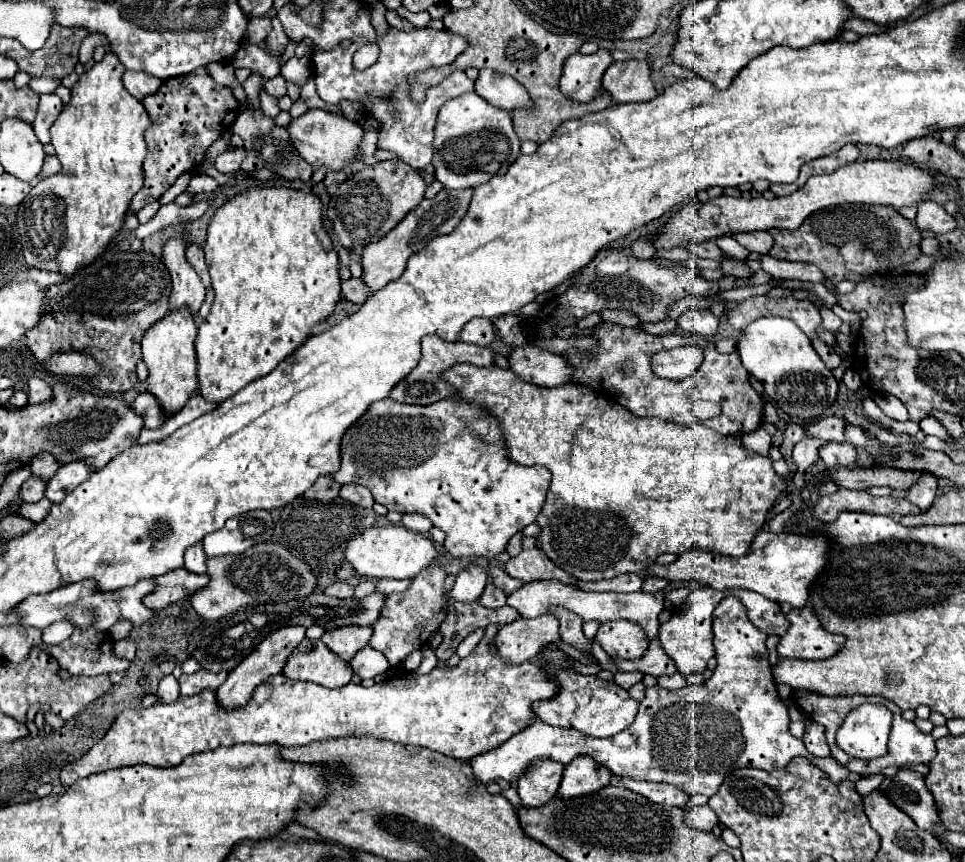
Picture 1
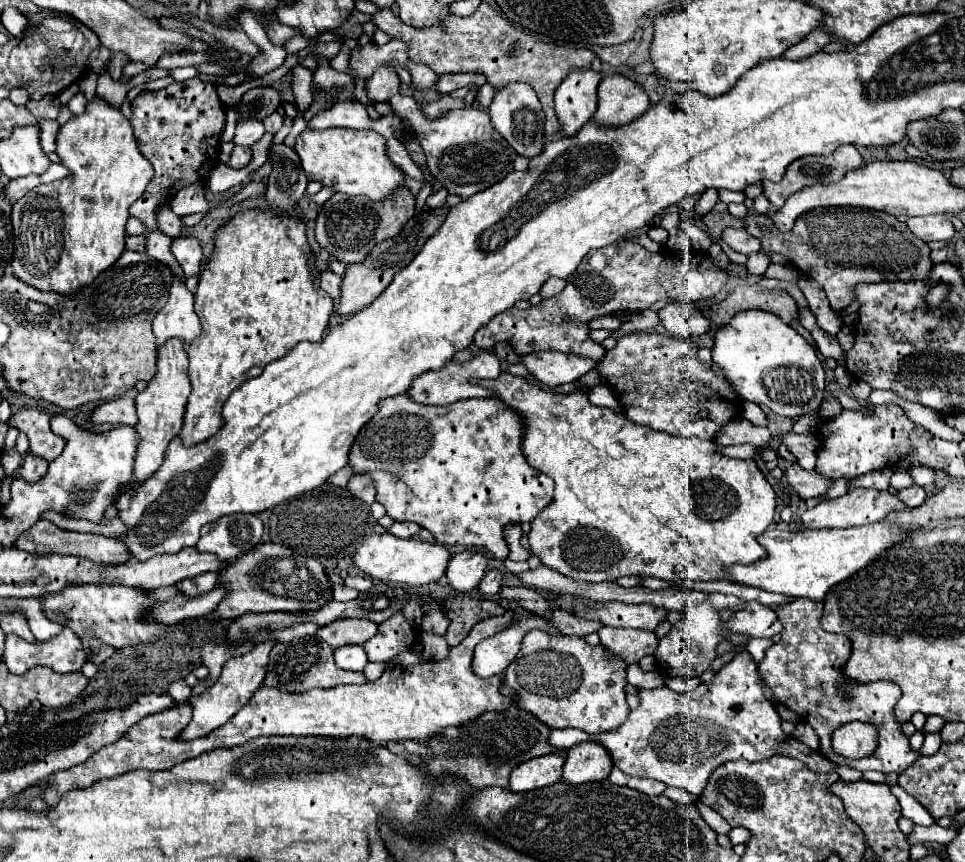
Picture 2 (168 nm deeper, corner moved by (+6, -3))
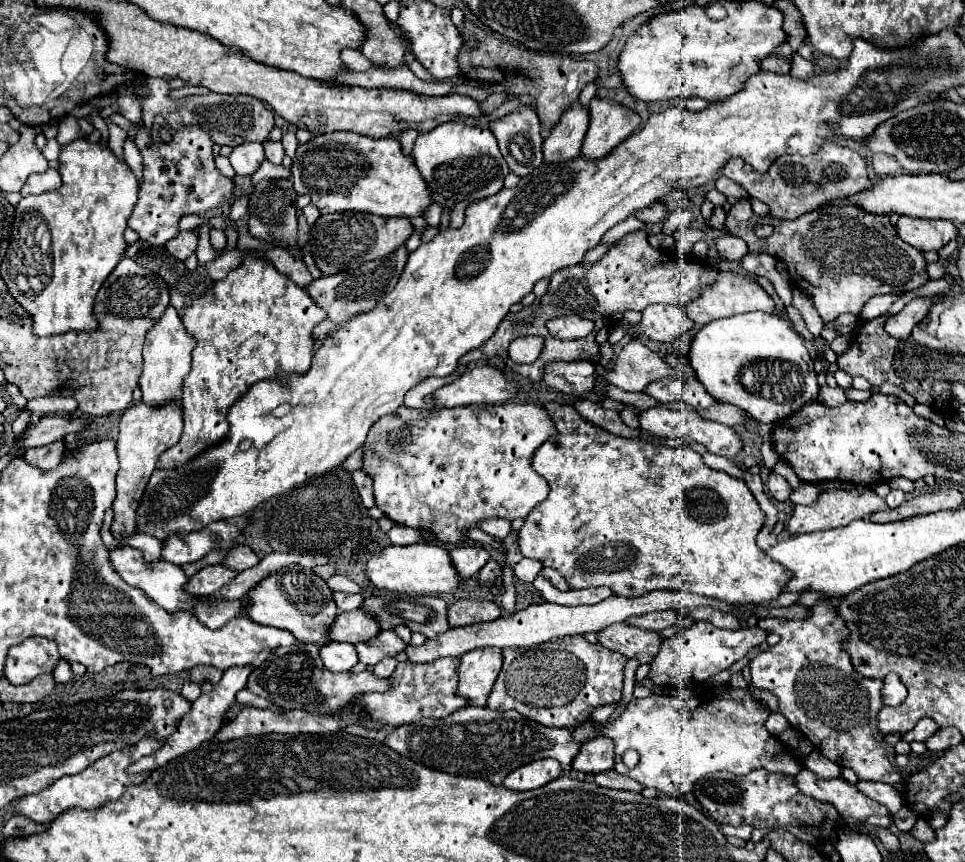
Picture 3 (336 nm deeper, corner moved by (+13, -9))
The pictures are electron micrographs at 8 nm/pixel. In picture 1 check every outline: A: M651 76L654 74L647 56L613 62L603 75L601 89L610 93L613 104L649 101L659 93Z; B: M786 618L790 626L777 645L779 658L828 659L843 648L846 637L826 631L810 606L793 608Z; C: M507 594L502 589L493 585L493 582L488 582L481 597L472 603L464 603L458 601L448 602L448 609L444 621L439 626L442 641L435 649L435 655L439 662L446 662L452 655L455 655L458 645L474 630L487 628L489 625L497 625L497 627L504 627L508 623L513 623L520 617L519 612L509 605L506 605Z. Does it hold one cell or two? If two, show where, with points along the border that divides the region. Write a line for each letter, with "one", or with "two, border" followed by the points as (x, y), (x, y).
A: one
B: one
C: two, border (478, 600), (488, 608), (497, 608), (505, 605)

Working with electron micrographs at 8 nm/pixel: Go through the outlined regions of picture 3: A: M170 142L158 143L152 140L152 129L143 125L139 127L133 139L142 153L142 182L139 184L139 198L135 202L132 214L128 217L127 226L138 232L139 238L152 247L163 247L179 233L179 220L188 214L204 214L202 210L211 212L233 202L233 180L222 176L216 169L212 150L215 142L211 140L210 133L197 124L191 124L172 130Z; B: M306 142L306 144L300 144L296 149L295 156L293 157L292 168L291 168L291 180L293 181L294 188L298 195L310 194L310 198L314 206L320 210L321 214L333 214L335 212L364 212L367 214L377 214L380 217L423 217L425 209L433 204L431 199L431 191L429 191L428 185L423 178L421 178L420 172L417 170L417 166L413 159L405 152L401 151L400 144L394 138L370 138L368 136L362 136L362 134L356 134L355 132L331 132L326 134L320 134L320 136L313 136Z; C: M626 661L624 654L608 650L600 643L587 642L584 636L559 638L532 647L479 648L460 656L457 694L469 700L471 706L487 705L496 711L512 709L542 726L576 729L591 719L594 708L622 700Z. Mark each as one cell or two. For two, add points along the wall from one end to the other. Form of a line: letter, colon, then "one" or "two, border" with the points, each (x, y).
A: one
B: one
C: two, border (502, 649), (502, 665), (487, 695), (487, 704)

